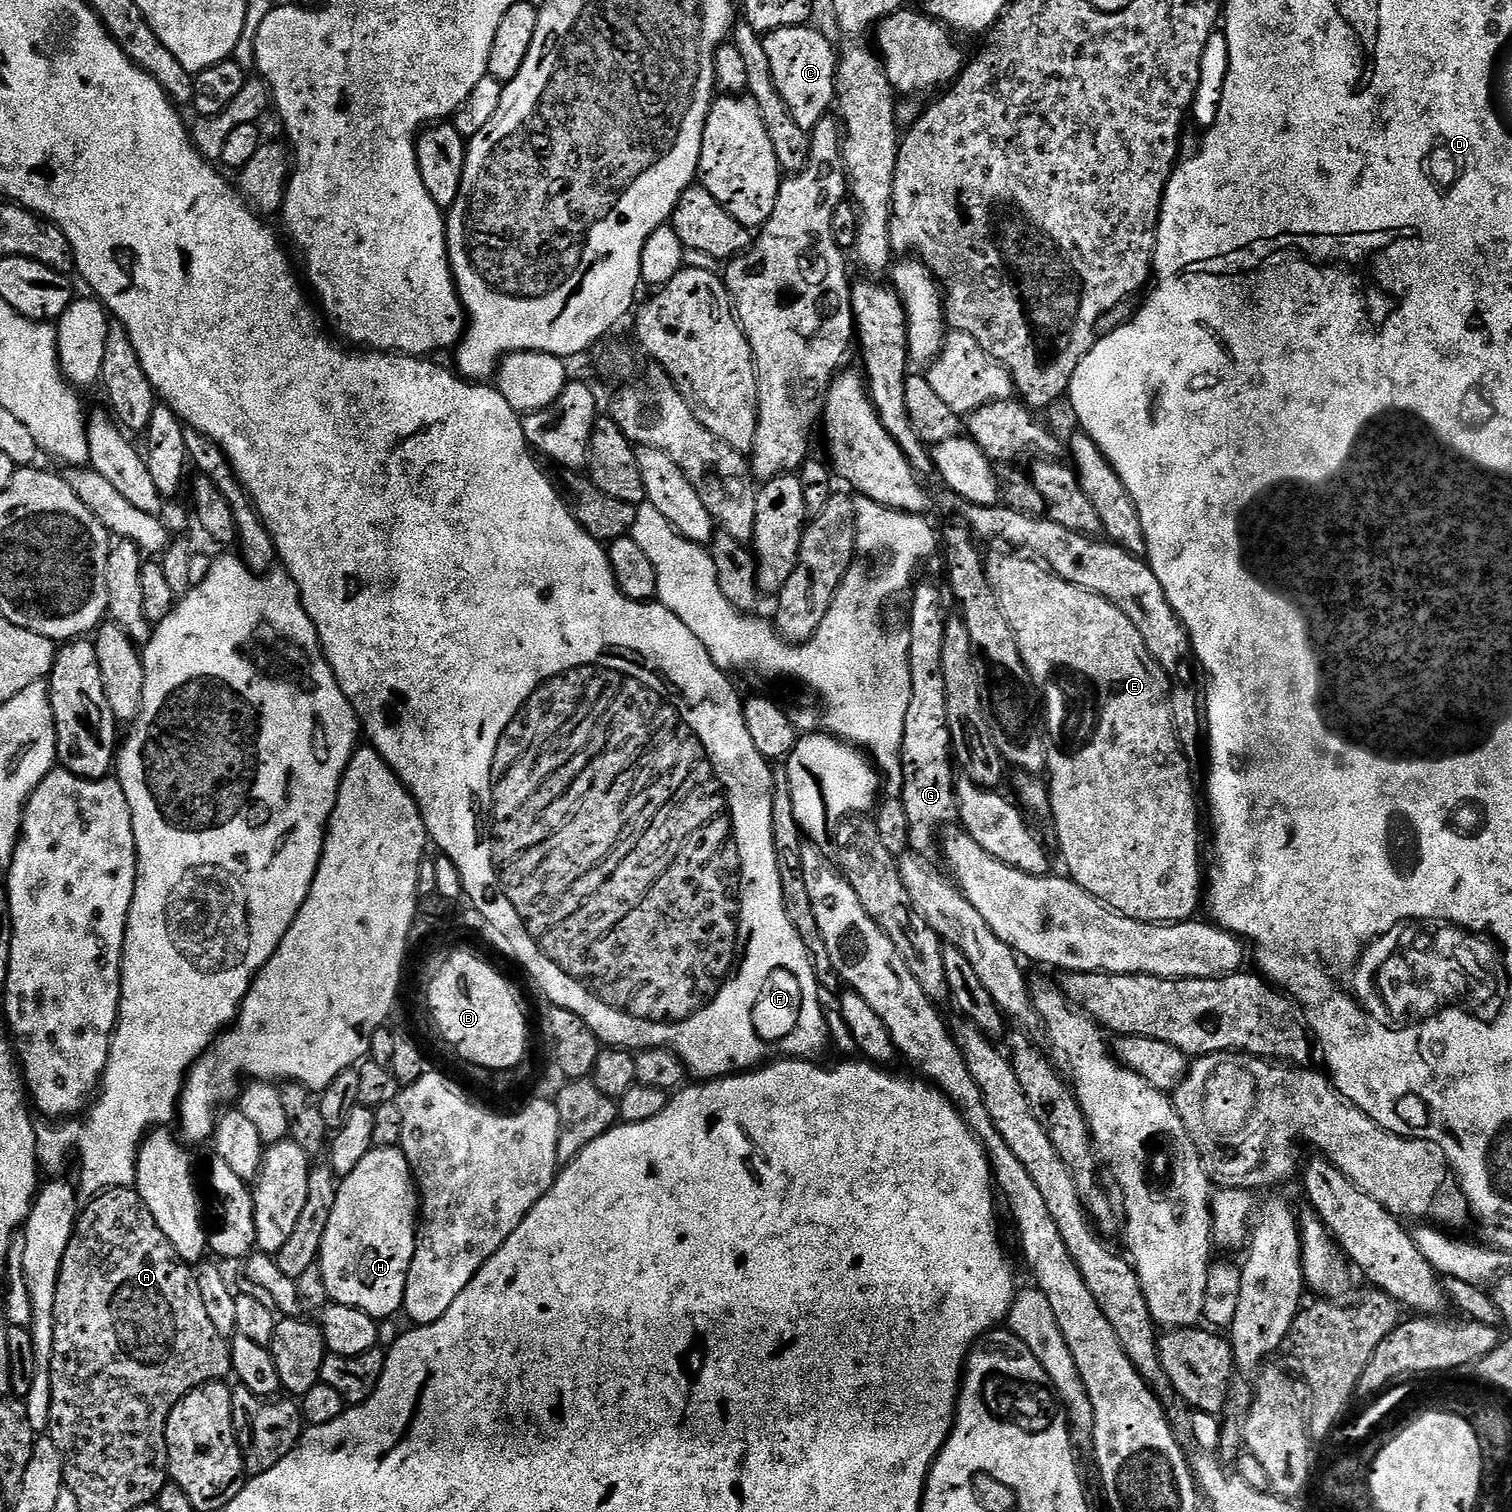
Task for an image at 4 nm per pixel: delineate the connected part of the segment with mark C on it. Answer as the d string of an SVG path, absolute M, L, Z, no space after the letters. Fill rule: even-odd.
M812 26L802 28L787 28L771 32L763 37L766 58L770 58L770 70L774 74L774 82L790 110L794 114L794 122L805 130L811 130L818 126L818 122L829 115L828 107L833 107L836 95L836 65L838 63L837 49L832 49L832 44L820 32L815 32Z

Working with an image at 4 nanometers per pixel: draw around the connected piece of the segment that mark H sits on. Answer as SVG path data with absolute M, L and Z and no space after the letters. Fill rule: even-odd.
M373 1147L370 1154L366 1154L366 1158L362 1158L362 1162L358 1162L358 1166L354 1166L354 1170L349 1176L343 1177L339 1181L336 1189L336 1201L334 1202L334 1210L330 1213L330 1222L326 1225L326 1238L322 1238L322 1250L320 1251L320 1259L318 1261L322 1272L322 1278L325 1279L326 1290L328 1291L329 1301L333 1304L345 1304L351 1308L362 1310L373 1318L392 1318L395 1312L399 1313L404 1307L404 1295L406 1294L406 1278L410 1270L410 1262L414 1258L414 1250L416 1249L416 1234L418 1231L418 1189L416 1181L412 1175L412 1168L408 1164L408 1160L404 1157L399 1147L394 1148L378 1148Z

